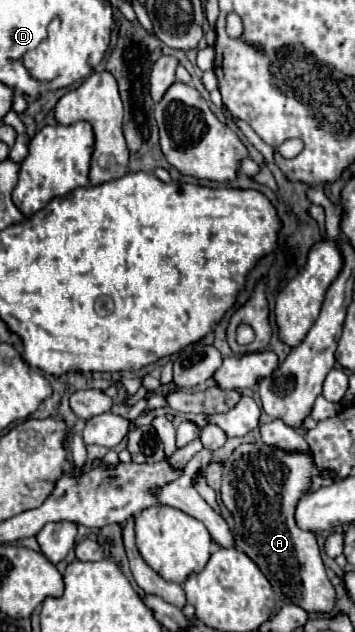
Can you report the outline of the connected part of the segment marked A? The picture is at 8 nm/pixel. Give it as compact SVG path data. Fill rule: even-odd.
M241 444L231 456L223 462L223 482L221 482L221 502L233 516L233 536L235 548L243 550L265 574L271 582L273 592L287 604L297 604L311 614L331 612L335 604L335 590L325 574L325 566L319 554L315 532L303 532L295 524L295 504L311 490L313 478L313 454L299 452L283 452L281 448L271 448L267 444Z

